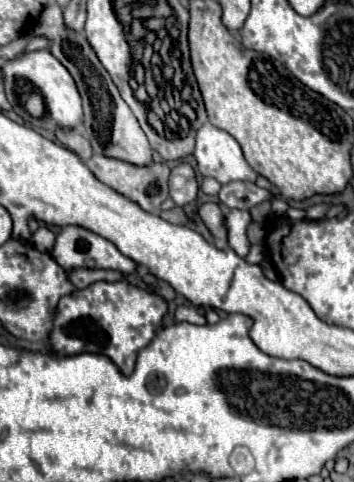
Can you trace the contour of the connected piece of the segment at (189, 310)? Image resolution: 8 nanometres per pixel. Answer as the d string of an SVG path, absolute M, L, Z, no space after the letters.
M180 305L176 309L176 321L188 321L188 323L206 323L206 317L198 313L194 305Z

